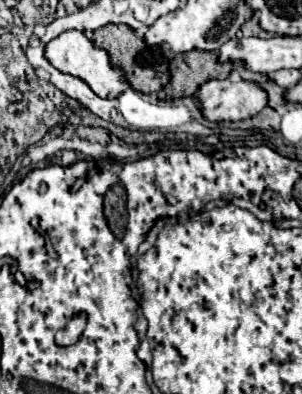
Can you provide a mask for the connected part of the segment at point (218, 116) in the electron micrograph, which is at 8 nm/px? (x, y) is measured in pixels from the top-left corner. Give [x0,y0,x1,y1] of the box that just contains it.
[198,80,266,122]

